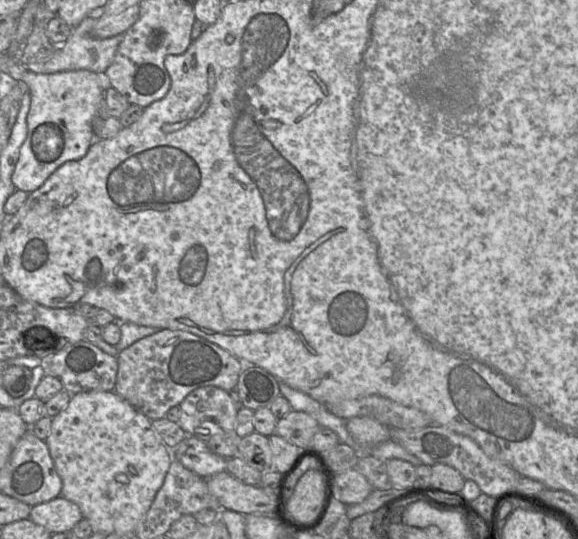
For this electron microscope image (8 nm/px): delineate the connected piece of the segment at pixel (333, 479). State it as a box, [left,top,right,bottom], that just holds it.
[328,469,374,505]

